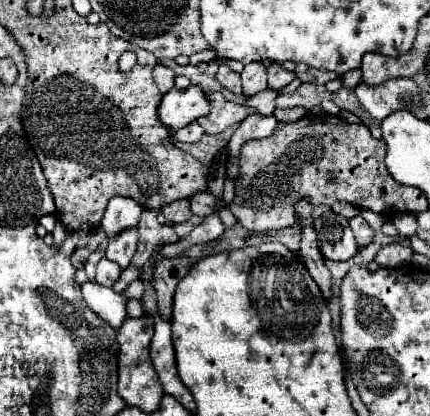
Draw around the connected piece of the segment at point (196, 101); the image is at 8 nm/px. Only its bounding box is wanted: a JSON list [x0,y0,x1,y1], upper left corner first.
[158,85,210,129]

